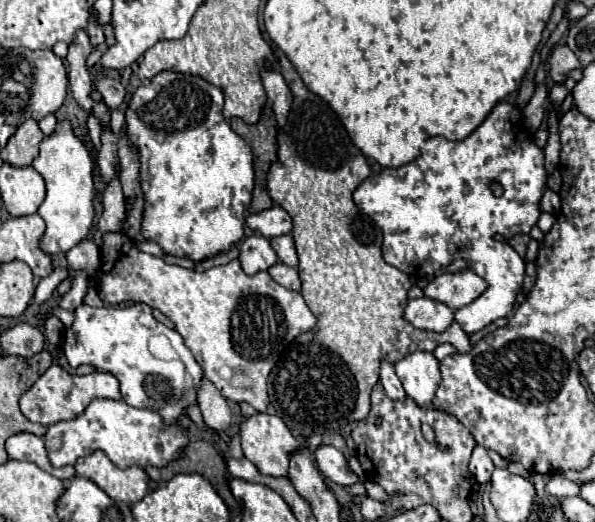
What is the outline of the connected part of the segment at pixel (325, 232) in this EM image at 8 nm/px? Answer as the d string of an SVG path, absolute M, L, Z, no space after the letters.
M277 52L277 60L279 72L283 74L293 92L293 106L287 118L287 126L277 136L279 160L271 166L267 174L267 190L273 202L279 204L293 218L293 240L299 254L299 276L303 284L301 294L309 310L317 318L317 326L311 332L297 336L287 348L285 356L271 370L269 400L275 408L275 414L289 426L289 430L301 436L325 436L331 430L339 430L341 426L355 424L367 418L371 406L369 394L379 382L381 360L401 360L413 350L435 352L435 348L445 342L453 344L459 354L465 354L471 350L471 344L455 322L439 334L419 330L403 318L403 310L409 300L405 286L413 286L415 280L409 274L397 270L395 266L385 264L381 256L381 228L369 216L361 214L353 202L353 192L371 174L367 158L349 140L347 130L343 128L337 114L329 108L329 104L305 88L289 58L283 52Z

